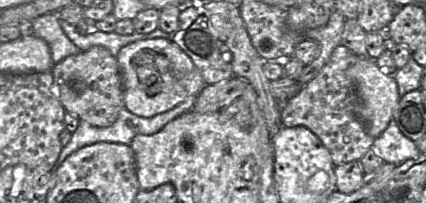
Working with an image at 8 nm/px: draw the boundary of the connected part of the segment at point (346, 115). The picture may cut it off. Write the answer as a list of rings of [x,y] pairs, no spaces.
[[[338,45],[320,72],[310,80],[296,95],[287,100],[281,109],[281,123],[285,127],[304,126],[311,130],[330,153],[333,164],[340,165],[359,161],[371,148],[374,138],[370,136],[359,117],[358,96],[353,82],[348,77],[348,69],[359,59],[343,45]]]

